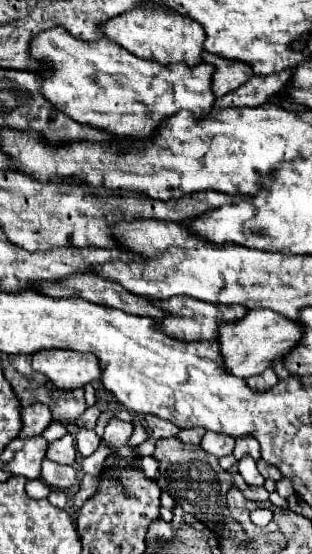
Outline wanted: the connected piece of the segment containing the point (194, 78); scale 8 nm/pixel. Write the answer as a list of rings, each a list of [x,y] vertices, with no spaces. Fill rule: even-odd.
[[[53,27],[53,29],[47,29],[45,33],[37,33],[37,37],[31,41],[31,57],[43,65],[43,71],[41,71],[41,77],[43,77],[43,83],[41,83],[41,93],[43,97],[49,99],[49,103],[55,107],[55,109],[61,109],[61,113],[65,113],[67,117],[71,117],[73,121],[77,123],[83,123],[83,125],[91,125],[91,127],[97,127],[97,129],[105,129],[105,131],[111,131],[115,135],[121,135],[121,137],[151,137],[153,131],[157,129],[157,125],[165,119],[169,119],[173,113],[181,111],[181,109],[187,109],[187,111],[203,111],[207,113],[211,107],[213,107],[213,101],[215,101],[215,95],[211,91],[211,73],[215,71],[213,65],[209,63],[199,63],[195,67],[189,67],[185,63],[173,63],[173,65],[161,65],[157,61],[145,61],[141,57],[135,57],[133,53],[129,53],[127,49],[119,47],[115,41],[107,39],[107,41],[77,41],[75,37],[71,37],[69,31],[61,29],[61,27]]]

